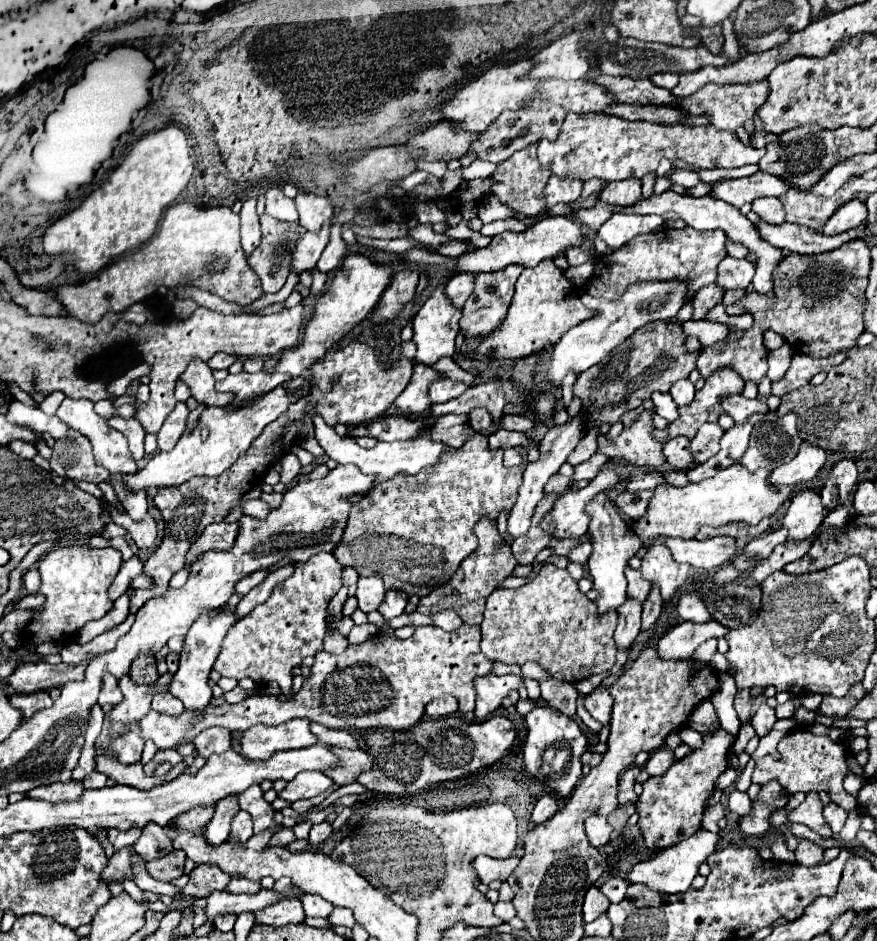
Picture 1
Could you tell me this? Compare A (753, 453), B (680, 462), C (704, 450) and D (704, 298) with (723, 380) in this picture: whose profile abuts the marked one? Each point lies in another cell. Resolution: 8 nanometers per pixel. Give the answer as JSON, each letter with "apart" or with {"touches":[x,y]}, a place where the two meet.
{"A":"apart","B":{"touches":[681,435]},"C":{"touches":[701,426]},"D":"apart"}

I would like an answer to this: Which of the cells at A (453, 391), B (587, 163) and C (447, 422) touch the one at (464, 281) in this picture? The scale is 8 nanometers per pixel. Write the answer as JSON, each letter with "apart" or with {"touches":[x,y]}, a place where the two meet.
{"A":"apart","B":"apart","C":"apart"}

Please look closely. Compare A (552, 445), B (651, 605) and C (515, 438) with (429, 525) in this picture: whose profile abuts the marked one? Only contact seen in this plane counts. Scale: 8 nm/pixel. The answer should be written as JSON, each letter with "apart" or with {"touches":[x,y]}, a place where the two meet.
{"A":{"touches":[517,490]},"B":"apart","C":{"touches":[491,446]}}

